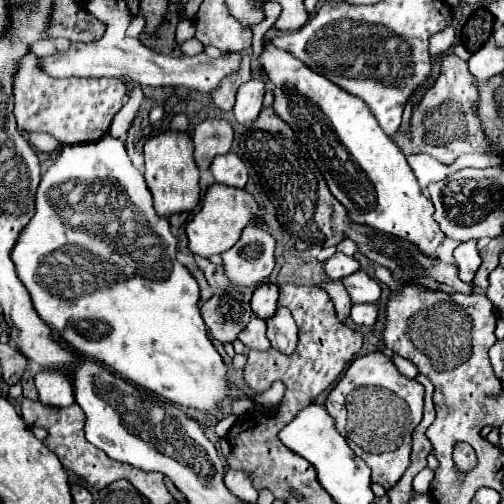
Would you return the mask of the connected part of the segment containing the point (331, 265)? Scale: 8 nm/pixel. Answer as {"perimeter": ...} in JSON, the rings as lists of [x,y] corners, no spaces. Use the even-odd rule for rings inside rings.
{"perimeter":[[[334,253],[330,259],[326,259],[322,263],[324,267],[324,273],[330,277],[330,279],[342,279],[354,271],[360,269],[360,263],[354,259],[354,257],[346,257],[344,253]]]}

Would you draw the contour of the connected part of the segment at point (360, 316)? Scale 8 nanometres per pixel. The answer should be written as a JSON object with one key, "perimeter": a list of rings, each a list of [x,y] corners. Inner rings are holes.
{"perimeter":[[[352,305],[350,319],[354,325],[374,325],[376,321],[376,305]]]}

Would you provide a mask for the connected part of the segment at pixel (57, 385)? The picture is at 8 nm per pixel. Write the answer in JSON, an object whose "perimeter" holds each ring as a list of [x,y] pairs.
{"perimeter":[[[42,369],[34,381],[36,381],[36,389],[38,389],[38,401],[42,401],[44,405],[62,409],[62,407],[70,407],[74,403],[72,385],[66,375],[54,373],[54,371],[50,373],[48,369]]]}

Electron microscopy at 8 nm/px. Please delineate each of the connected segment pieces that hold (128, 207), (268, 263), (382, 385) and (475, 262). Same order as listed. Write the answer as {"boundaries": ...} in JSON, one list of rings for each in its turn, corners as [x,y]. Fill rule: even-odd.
{"boundaries":[[[[104,135],[102,139],[94,141],[94,143],[86,143],[86,145],[66,145],[62,147],[62,153],[58,155],[58,159],[54,161],[54,165],[42,175],[38,193],[36,193],[36,213],[30,219],[30,223],[26,225],[26,229],[20,233],[18,243],[12,251],[12,261],[16,265],[18,277],[22,279],[22,283],[26,285],[26,289],[32,295],[32,303],[34,309],[38,311],[38,315],[58,333],[62,333],[64,341],[76,351],[86,355],[92,361],[100,361],[104,365],[108,365],[112,371],[116,371],[118,375],[122,375],[126,381],[144,387],[160,397],[166,397],[168,401],[176,403],[176,405],[184,405],[202,413],[214,413],[220,409],[220,403],[224,399],[228,399],[228,375],[226,375],[226,365],[220,357],[220,353],[214,349],[210,337],[206,335],[206,325],[200,317],[200,289],[196,279],[190,275],[190,271],[176,261],[176,237],[170,233],[170,223],[166,217],[158,215],[152,207],[152,195],[150,189],[142,177],[142,173],[132,165],[126,147],[120,139],[112,139],[110,135]]],[[[246,225],[238,243],[222,253],[226,275],[238,287],[258,287],[274,269],[274,237],[260,225]]],[[[376,351],[376,353],[360,355],[350,363],[342,379],[328,393],[326,409],[336,419],[336,429],[348,441],[350,449],[360,459],[364,459],[372,469],[372,481],[390,489],[392,485],[398,483],[398,479],[410,465],[410,435],[422,419],[422,401],[424,401],[424,387],[418,381],[400,375],[398,369],[392,365],[390,357]]],[[[464,241],[454,249],[454,259],[456,259],[456,267],[460,271],[460,279],[464,283],[472,283],[474,273],[480,267],[480,255],[476,249],[476,241]]]]}

